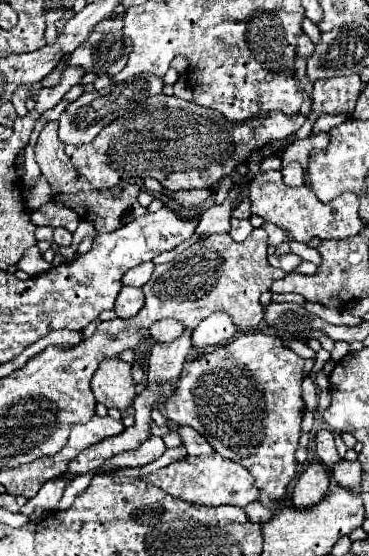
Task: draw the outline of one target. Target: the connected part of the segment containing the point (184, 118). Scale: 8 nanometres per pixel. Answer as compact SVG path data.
M157 94L151 96L151 106L145 112L139 114L129 114L125 118L119 118L105 126L99 136L89 142L79 146L71 160L73 166L99 190L111 188L123 180L145 180L145 178L155 178L163 184L163 188L169 190L189 190L189 188L205 188L205 186L215 186L221 178L229 176L239 164L245 164L253 148L263 148L271 142L279 142L295 134L307 118L303 114L295 114L293 118L283 114L283 112L271 112L259 118L249 118L247 122L227 122L223 114L203 108L195 102L181 100L177 96L165 96Z

